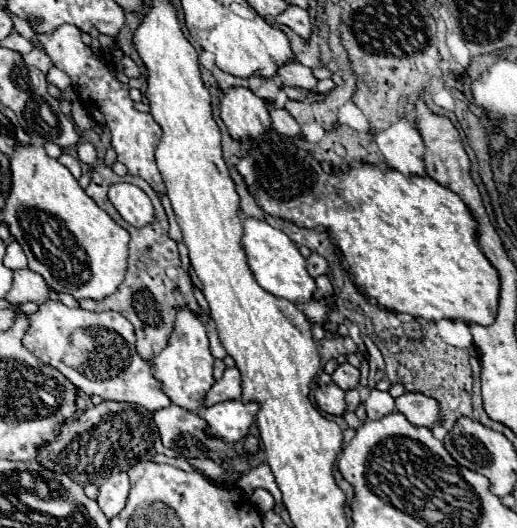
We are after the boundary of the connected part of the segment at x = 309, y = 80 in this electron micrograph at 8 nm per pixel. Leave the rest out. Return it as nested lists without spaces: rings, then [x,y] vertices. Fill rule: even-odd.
[[[298,61],[282,65],[278,79],[284,85],[296,85],[296,87],[302,87],[302,89],[312,89],[312,91],[316,89],[316,83],[318,83],[318,79],[312,75],[312,69],[300,65]]]

